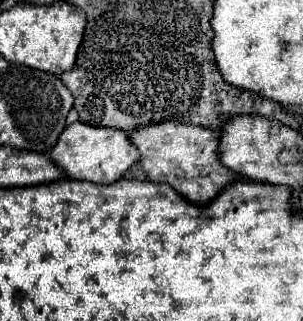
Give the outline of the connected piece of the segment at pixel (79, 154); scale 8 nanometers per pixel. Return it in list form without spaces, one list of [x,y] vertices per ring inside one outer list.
[[[76,121],[64,129],[54,149],[48,151],[48,157],[70,179],[82,179],[96,185],[108,185],[124,177],[124,173],[138,161],[138,151],[130,143],[128,135],[122,133],[120,129],[92,127],[92,125],[84,125],[82,121]]]

